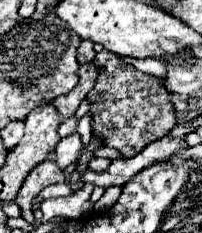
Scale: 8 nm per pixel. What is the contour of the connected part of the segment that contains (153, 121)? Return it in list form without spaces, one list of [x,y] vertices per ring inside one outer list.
[[[99,52],[93,64],[97,68],[97,82],[87,94],[91,104],[91,132],[101,136],[105,146],[115,148],[123,158],[133,158],[141,148],[159,140],[177,124],[171,94],[163,88],[159,78],[135,70],[111,52]]]

